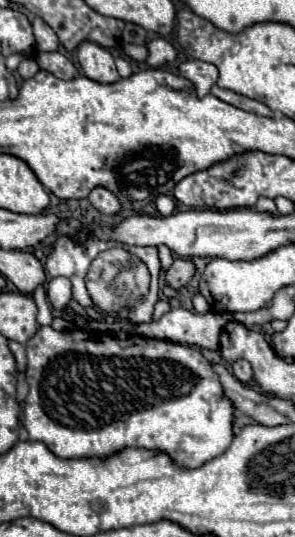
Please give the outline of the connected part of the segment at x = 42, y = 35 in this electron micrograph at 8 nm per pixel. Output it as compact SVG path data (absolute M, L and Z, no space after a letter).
M36 17L32 21L32 27L34 27L38 51L56 51L58 49L58 37L56 37L56 33L40 17Z

